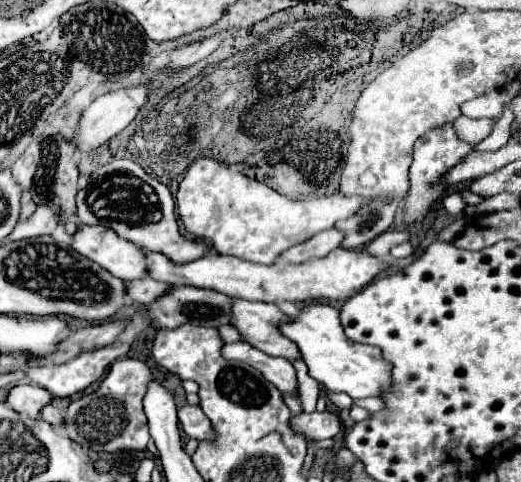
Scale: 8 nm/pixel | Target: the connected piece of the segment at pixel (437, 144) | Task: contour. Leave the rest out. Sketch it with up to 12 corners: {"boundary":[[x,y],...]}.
{"boundary":[[451,124],[413,150],[403,224],[421,222],[447,192],[439,176],[473,146]]}

